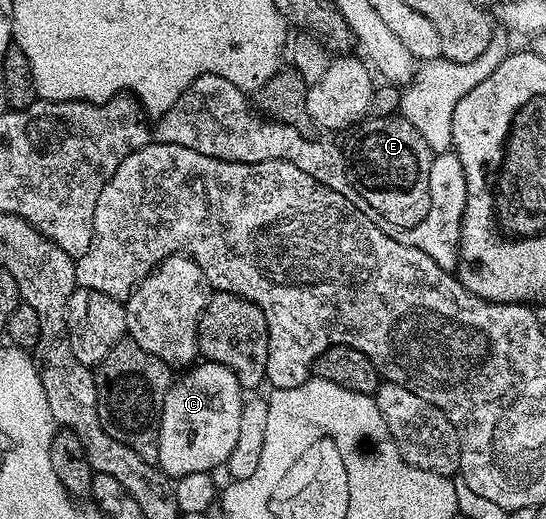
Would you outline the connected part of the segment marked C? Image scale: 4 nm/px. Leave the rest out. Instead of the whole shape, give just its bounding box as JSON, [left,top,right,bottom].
[157,362,244,480]

